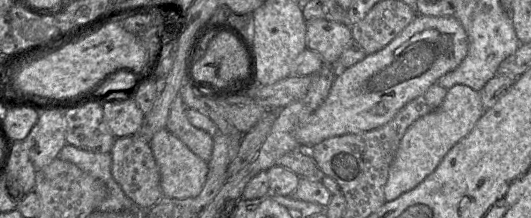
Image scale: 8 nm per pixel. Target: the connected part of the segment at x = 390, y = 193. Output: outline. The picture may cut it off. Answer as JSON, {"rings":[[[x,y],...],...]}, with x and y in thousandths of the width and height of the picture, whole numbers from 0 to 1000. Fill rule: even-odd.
{"rings":[[[870,385],[846,404],[831,482],[780,555],[757,628],[733,766],[723,853],[725,922],[744,917],[808,807],[844,693],[885,610],[913,505],[906,440],[896,413]]]}

